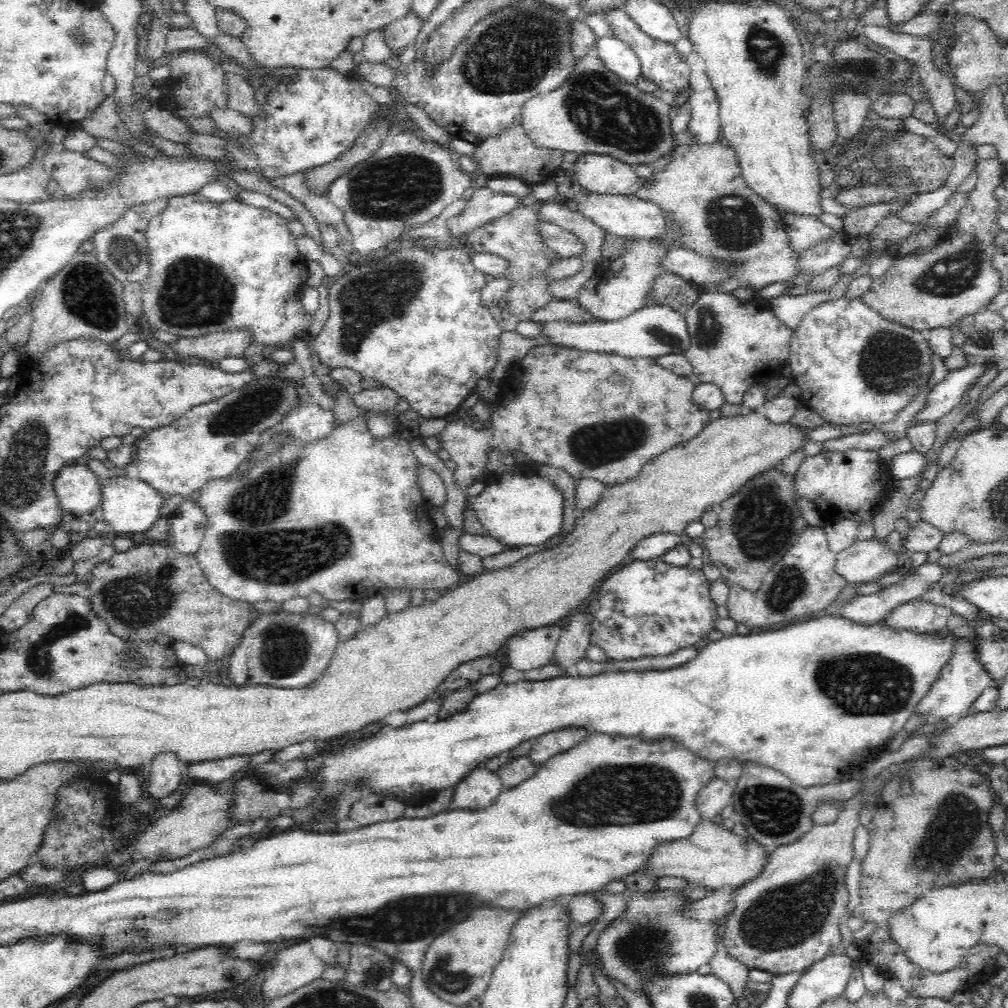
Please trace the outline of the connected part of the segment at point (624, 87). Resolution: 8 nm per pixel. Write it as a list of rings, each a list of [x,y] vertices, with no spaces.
[[[590,54],[577,59],[574,72],[554,92],[539,94],[528,100],[522,112],[521,126],[526,136],[538,147],[574,152],[578,156],[608,155],[624,161],[632,168],[635,165],[650,165],[662,156],[672,153],[677,147],[674,128],[670,118],[672,106],[654,95],[643,92],[634,83],[614,74],[599,57]]]

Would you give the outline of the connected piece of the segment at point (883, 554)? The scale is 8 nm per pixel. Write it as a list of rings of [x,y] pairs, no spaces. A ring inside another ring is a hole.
[[[872,536],[854,541],[852,546],[837,555],[837,571],[850,582],[879,580],[886,572],[897,568],[903,560],[902,554],[894,552],[888,540]]]

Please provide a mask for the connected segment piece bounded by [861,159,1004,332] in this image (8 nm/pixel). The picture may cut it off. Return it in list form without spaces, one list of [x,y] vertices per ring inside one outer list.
[[[996,159],[978,160],[976,170],[976,186],[968,192],[958,216],[948,224],[952,232],[944,232],[944,236],[940,235],[940,240],[936,240],[935,244],[928,244],[927,248],[918,248],[916,252],[912,252],[912,256],[900,256],[883,275],[873,279],[870,290],[861,296],[866,304],[870,304],[872,308],[896,322],[925,332],[928,328],[950,327],[965,315],[975,315],[1000,293],[1003,288],[1002,275],[994,266],[994,256],[1000,250],[996,246],[996,236],[1002,229],[999,223],[1002,204],[996,197],[996,190],[1001,186],[1004,172]]]

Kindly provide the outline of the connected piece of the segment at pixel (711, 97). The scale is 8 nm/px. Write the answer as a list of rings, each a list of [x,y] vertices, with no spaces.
[[[711,85],[704,90],[692,90],[689,94],[689,102],[692,105],[692,122],[690,122],[690,131],[698,137],[698,143],[717,143],[721,129],[720,121],[720,102],[716,89]]]

